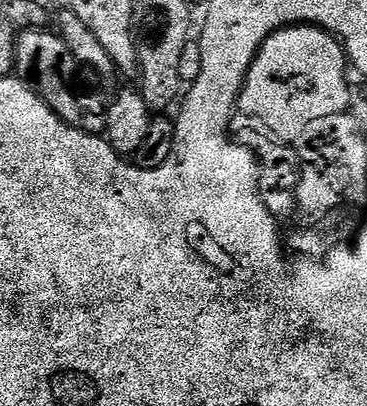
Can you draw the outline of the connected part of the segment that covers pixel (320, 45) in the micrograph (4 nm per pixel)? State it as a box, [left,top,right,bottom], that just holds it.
[241,26,347,141]

